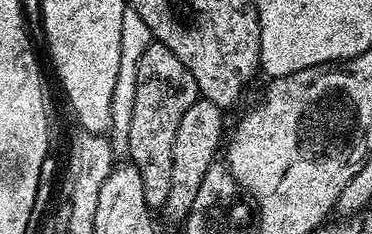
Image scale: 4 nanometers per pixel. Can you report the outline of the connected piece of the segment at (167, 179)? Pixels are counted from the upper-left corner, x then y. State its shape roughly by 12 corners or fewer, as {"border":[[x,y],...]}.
{"border":[[156,41],[139,57],[128,158],[150,209],[171,193],[175,133],[199,98]]}

